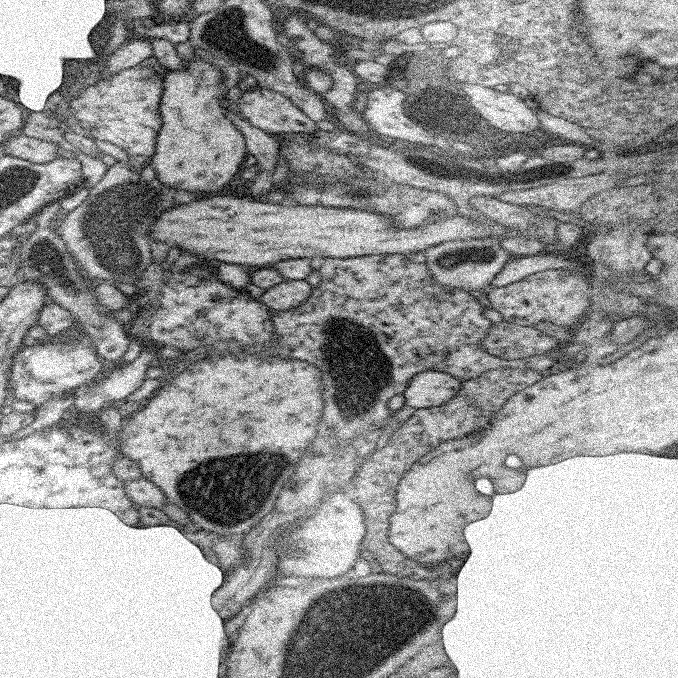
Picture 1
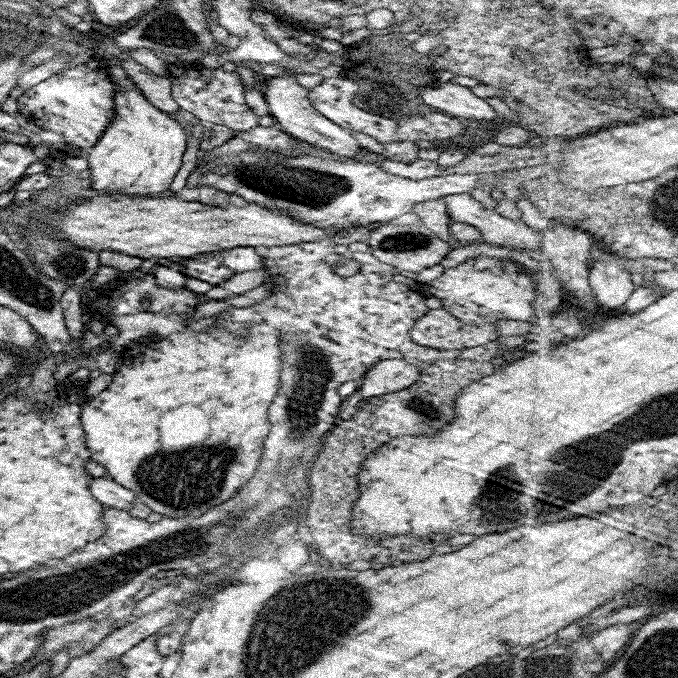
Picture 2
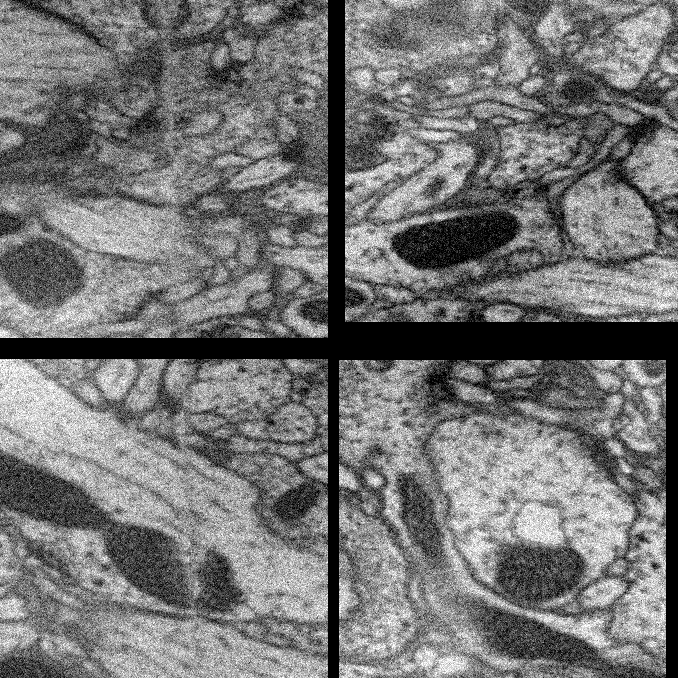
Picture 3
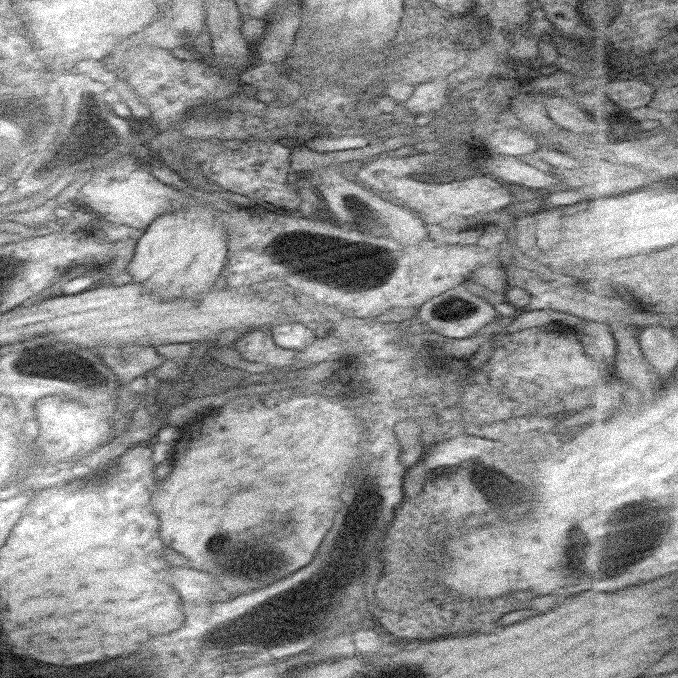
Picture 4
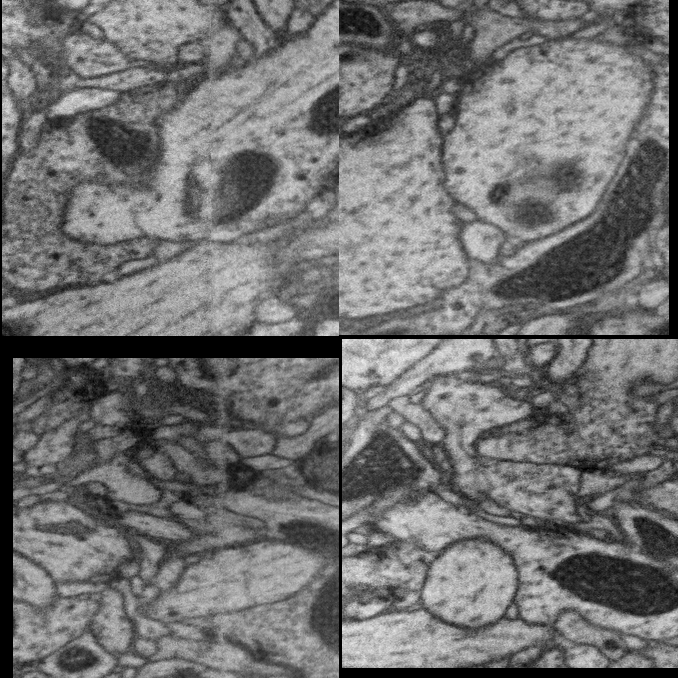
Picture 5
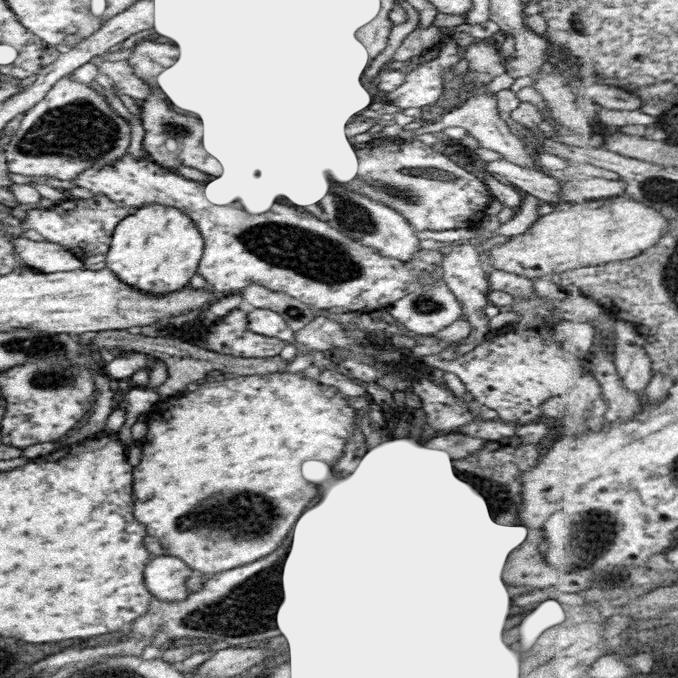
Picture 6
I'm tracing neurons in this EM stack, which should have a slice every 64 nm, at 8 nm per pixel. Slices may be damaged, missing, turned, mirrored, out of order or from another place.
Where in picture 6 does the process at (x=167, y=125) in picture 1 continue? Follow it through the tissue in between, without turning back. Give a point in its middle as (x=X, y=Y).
(x=156, y=249)

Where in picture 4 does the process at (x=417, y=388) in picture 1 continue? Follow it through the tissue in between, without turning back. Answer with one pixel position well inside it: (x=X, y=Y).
(x=454, y=450)

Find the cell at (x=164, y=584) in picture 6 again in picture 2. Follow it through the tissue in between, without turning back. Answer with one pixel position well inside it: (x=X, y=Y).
(x=108, y=493)

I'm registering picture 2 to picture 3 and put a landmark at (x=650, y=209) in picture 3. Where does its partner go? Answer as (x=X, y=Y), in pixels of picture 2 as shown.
(x=93, y=151)

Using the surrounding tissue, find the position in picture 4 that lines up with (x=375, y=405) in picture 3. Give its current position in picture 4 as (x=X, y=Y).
(x=404, y=384)

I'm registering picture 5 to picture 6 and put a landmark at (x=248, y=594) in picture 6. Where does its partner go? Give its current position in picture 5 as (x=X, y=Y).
(x=567, y=258)

